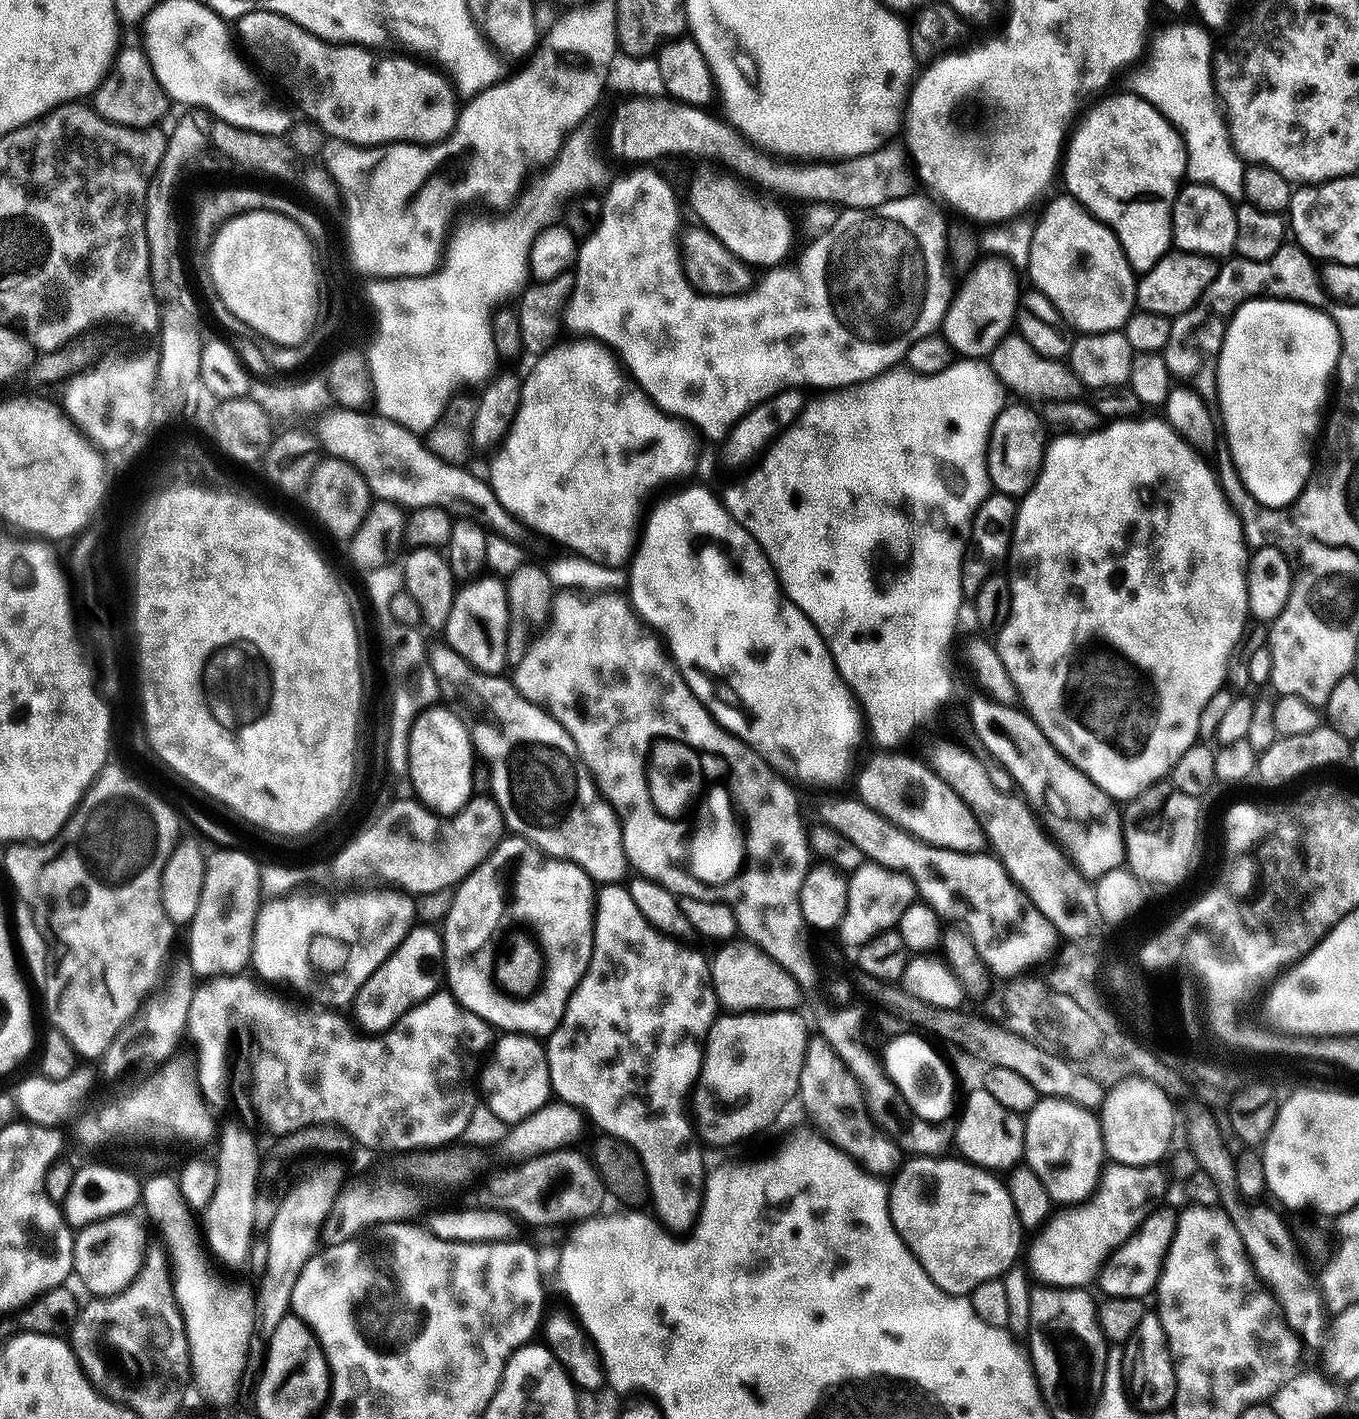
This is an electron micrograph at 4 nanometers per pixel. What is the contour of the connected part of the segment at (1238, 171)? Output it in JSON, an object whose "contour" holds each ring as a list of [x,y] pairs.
{"contour":[[[1200,22],[1166,25],[1156,37],[1151,37],[1142,60],[1144,65],[1133,74],[1130,88],[1158,109],[1183,138],[1188,151],[1187,179],[1193,184],[1214,186],[1228,200],[1240,202],[1244,200],[1246,164],[1232,145],[1228,121],[1222,115],[1216,85],[1212,83],[1214,43],[1208,35],[1209,29]]]}

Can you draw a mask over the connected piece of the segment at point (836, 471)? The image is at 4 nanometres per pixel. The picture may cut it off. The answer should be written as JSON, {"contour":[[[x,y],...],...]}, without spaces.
{"contour":[[[960,358],[938,374],[920,374],[907,366],[897,366],[851,388],[825,391],[817,400],[809,399],[798,419],[784,429],[762,459],[749,471],[737,496],[724,496],[722,503],[728,513],[762,546],[766,558],[772,563],[780,588],[828,643],[840,677],[852,690],[861,709],[863,719],[884,750],[892,750],[915,730],[936,705],[952,692],[952,672],[948,669],[948,647],[956,636],[956,619],[960,616],[960,600],[965,599],[960,585],[964,552],[968,548],[968,535],[972,533],[972,519],[978,506],[993,491],[988,477],[988,439],[996,415],[1006,407],[1006,389],[994,374],[991,363],[980,358]]]}

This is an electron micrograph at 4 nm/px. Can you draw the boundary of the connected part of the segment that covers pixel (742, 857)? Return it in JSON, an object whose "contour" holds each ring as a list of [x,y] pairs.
{"contour":[[[725,785],[711,786],[705,791],[704,808],[700,812],[702,824],[695,830],[693,836],[689,837],[686,852],[688,848],[688,864],[686,863],[689,875],[695,880],[700,880],[704,884],[719,884],[721,886],[731,883],[743,869],[746,860],[746,838],[742,833],[741,825],[738,823],[738,816],[735,805],[732,801],[731,792]]]}

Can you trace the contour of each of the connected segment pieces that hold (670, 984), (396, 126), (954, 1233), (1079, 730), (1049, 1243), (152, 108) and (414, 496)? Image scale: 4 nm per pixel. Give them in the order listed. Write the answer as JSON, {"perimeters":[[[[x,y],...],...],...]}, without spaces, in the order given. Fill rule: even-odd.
{"perimeters":[[[[623,883],[603,885],[594,896],[594,923],[592,926],[592,957],[578,982],[578,986],[570,994],[566,1010],[560,1019],[560,1025],[547,1037],[546,1051],[548,1053],[548,1069],[550,1070],[550,1082],[552,1091],[563,1103],[575,1104],[589,1121],[592,1120],[601,1129],[601,1133],[626,1141],[638,1154],[642,1162],[644,1172],[648,1175],[648,1190],[650,1204],[656,1207],[655,1219],[664,1225],[665,1229],[672,1234],[687,1234],[696,1226],[696,1220],[700,1217],[700,1207],[704,1201],[704,1156],[700,1153],[701,1145],[694,1135],[694,1128],[688,1125],[684,1117],[684,1095],[688,1087],[695,1085],[700,1079],[700,1063],[704,1060],[702,1041],[708,1035],[710,1026],[716,1021],[718,1005],[716,995],[711,986],[712,970],[709,961],[704,960],[700,952],[691,952],[679,940],[671,940],[663,936],[646,918],[642,918],[642,910],[634,906],[634,898],[630,898],[627,887]]],[[[266,6],[253,7],[235,21],[234,28],[242,48],[244,43],[243,51],[256,59],[255,67],[265,68],[296,99],[297,106],[304,111],[301,113],[323,130],[325,137],[365,146],[426,145],[437,144],[452,133],[458,111],[457,93],[447,76],[427,63],[419,64],[416,61],[419,59],[409,58],[407,55],[375,56],[372,53],[375,51],[359,44],[333,44],[290,22],[290,18],[271,12]]],[[[920,1154],[915,1157],[917,1160],[912,1160],[912,1158],[905,1159],[904,1163],[900,1166],[900,1171],[895,1173],[891,1177],[890,1187],[888,1189],[888,1209],[890,1210],[890,1218],[892,1219],[892,1225],[894,1226],[894,1230],[898,1230],[898,1234],[902,1238],[902,1242],[906,1242],[906,1246],[910,1249],[910,1251],[914,1254],[914,1258],[918,1258],[918,1262],[922,1266],[922,1270],[926,1270],[926,1274],[930,1279],[934,1282],[934,1286],[938,1286],[941,1288],[943,1292],[946,1294],[950,1294],[951,1296],[967,1296],[971,1297],[972,1292],[978,1286],[982,1286],[982,1282],[990,1282],[991,1280],[999,1280],[1003,1277],[1005,1272],[1009,1272],[1012,1267],[1017,1263],[1016,1260],[1021,1259],[1022,1256],[1022,1244],[1020,1248],[1020,1235],[1022,1235],[1022,1229],[1020,1227],[1020,1219],[1018,1218],[1018,1214],[1014,1210],[1014,1202],[1010,1202],[1010,1194],[1008,1193],[1005,1181],[1003,1179],[995,1180],[993,1173],[991,1171],[985,1170],[983,1168],[977,1168],[974,1164],[969,1164],[967,1160],[963,1158],[955,1158],[956,1160],[940,1160],[944,1158],[937,1158],[932,1154]]],[[[1133,418],[1130,420],[1114,420],[1105,423],[1097,432],[1091,432],[1085,436],[1056,436],[1047,441],[1044,450],[1044,465],[1040,468],[1038,478],[1034,486],[1019,501],[1016,509],[1016,529],[1012,532],[1012,546],[1010,549],[1010,560],[1012,572],[1010,571],[1010,583],[1012,586],[1012,601],[1010,602],[1010,614],[1006,622],[1000,627],[998,635],[995,637],[994,645],[998,655],[1001,656],[1002,664],[1006,668],[1006,674],[1010,676],[1013,686],[1016,687],[1016,694],[1023,711],[1028,717],[1046,734],[1046,738],[1055,746],[1061,754],[1072,763],[1078,770],[1090,778],[1102,789],[1107,796],[1111,796],[1117,802],[1127,802],[1143,797],[1148,789],[1159,785],[1160,780],[1169,775],[1172,767],[1186,754],[1186,750],[1191,744],[1197,743],[1200,731],[1198,730],[1198,718],[1202,718],[1202,710],[1210,698],[1214,698],[1216,692],[1225,687],[1228,678],[1228,663],[1235,652],[1237,644],[1244,636],[1246,625],[1250,620],[1248,610],[1248,595],[1246,594],[1246,574],[1248,573],[1248,558],[1250,549],[1244,542],[1244,531],[1234,514],[1232,507],[1228,505],[1228,499],[1224,497],[1224,492],[1220,489],[1220,482],[1216,479],[1216,473],[1204,462],[1205,457],[1196,452],[1185,442],[1178,433],[1172,429],[1163,419],[1144,420],[1145,418]]],[[[1115,1162],[1105,1163],[1096,1190],[1087,1200],[1075,1205],[1064,1206],[1048,1217],[1046,1223],[1035,1233],[1032,1245],[1027,1245],[1026,1268],[1041,1285],[1054,1288],[1084,1288],[1095,1281],[1101,1268],[1118,1246],[1122,1246],[1140,1228],[1148,1213],[1161,1203],[1164,1196],[1164,1176],[1156,1166],[1130,1166]]],[[[121,47],[116,53],[115,60],[112,61],[112,68],[104,78],[104,83],[99,84],[90,100],[91,107],[96,109],[96,113],[104,116],[110,122],[121,124],[127,128],[143,128],[145,130],[159,125],[160,119],[168,112],[170,101],[168,95],[164,93],[164,87],[158,82],[154,70],[148,64],[148,57],[144,54],[143,47],[136,48]]],[[[329,407],[315,417],[314,435],[329,457],[342,459],[360,472],[376,500],[389,500],[405,510],[445,508],[457,517],[476,521],[489,533],[511,544],[525,543],[530,530],[521,520],[511,516],[502,502],[498,502],[487,479],[479,480],[474,473],[467,472],[467,467],[442,462],[442,458],[433,454],[427,443],[409,428],[403,428],[385,416],[368,414],[364,410]]]]}

